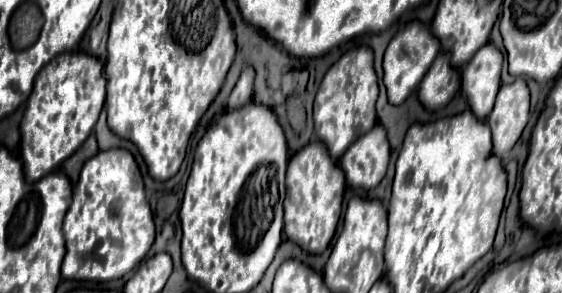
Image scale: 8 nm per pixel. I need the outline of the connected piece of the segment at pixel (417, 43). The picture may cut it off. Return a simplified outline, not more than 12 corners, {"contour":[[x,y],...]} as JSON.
{"contour":[[420,21],[384,53],[388,103],[420,85],[440,43]]}

